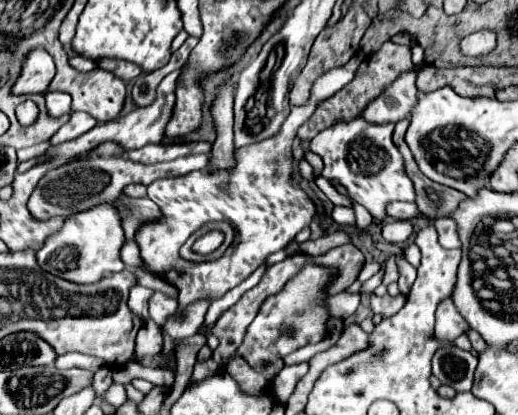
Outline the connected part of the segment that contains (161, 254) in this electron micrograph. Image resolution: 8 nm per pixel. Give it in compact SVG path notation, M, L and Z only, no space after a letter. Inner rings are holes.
M361 52L343 68L335 68L319 76L315 86L311 86L311 98L303 106L291 106L291 114L277 138L273 136L259 144L249 144L235 150L237 164L233 170L211 170L207 166L187 176L163 178L147 186L147 196L163 210L163 218L159 218L159 222L145 222L137 230L135 242L139 244L143 266L179 290L179 312L199 300L213 302L223 298L227 290L235 288L247 276L251 276L269 254L285 248L295 238L295 234L309 226L309 222L315 218L315 204L305 190L293 184L291 144L297 128L307 118L311 118L315 108L353 80L363 58L365 54ZM207 220L231 222L235 228L233 244L223 254L223 258L215 262L185 262L179 256L181 244Z

